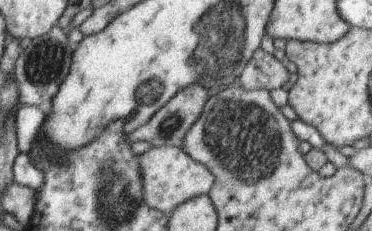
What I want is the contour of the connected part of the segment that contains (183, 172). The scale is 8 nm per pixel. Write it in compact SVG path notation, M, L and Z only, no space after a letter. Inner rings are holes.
M152 146L139 156L140 168L143 168L144 200L160 212L171 214L176 207L182 206L187 200L208 195L214 186L216 176L207 165L192 160L182 147Z

